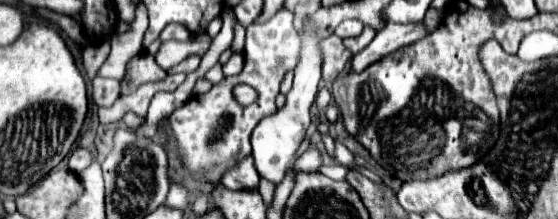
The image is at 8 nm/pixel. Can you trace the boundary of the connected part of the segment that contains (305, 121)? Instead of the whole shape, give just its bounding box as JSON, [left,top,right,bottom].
[250,30,322,184]

